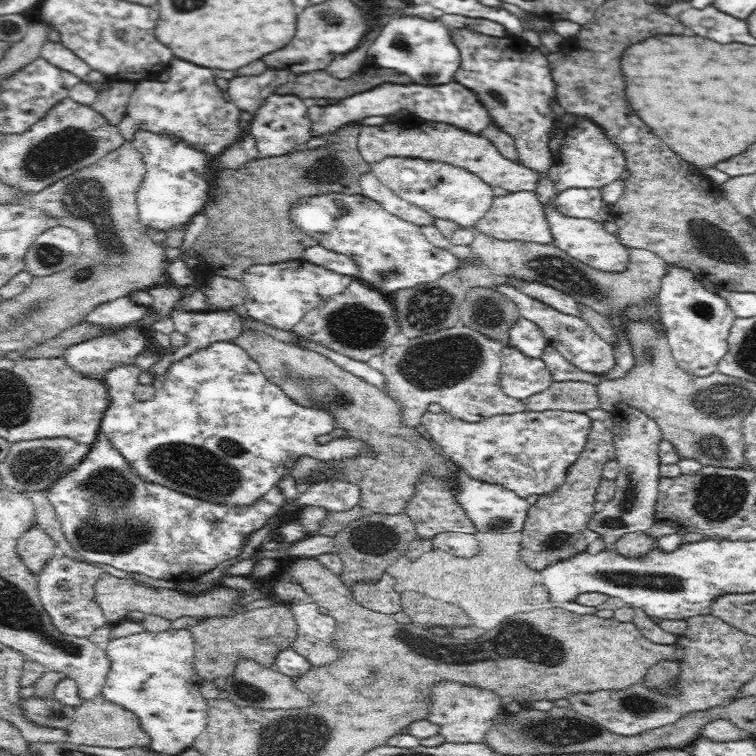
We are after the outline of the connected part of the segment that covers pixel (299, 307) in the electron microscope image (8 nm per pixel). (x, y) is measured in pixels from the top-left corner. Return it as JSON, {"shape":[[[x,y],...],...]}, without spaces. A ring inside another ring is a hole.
{"shape":[[[306,260],[282,261],[272,265],[254,265],[241,277],[247,291],[243,300],[247,313],[260,324],[288,330],[302,320],[305,312],[330,295],[342,292],[353,277],[342,276]]]}

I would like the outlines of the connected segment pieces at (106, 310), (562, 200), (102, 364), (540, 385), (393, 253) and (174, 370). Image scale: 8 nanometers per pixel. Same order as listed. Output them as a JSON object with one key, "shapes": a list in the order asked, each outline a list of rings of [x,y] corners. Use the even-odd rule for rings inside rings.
{"shapes":[[[[122,297],[108,304],[98,306],[84,320],[100,325],[125,325],[135,321],[143,311],[143,307],[128,297]]],[[[597,188],[562,189],[556,205],[573,218],[594,218],[605,206],[602,193]]],[[[126,328],[112,336],[66,347],[62,356],[76,372],[104,380],[104,374],[114,367],[133,364],[143,350],[142,345],[142,330]]],[[[504,346],[499,355],[502,362],[500,383],[502,383],[504,392],[508,393],[508,396],[526,400],[527,396],[547,391],[551,387],[553,376],[542,360],[526,358],[511,346]]],[[[330,194],[326,197],[301,199],[298,200],[297,205],[292,208],[290,215],[293,216],[292,221],[295,222],[300,229],[302,229],[308,235],[316,237],[318,240],[320,240],[320,244],[324,245],[324,247],[332,249],[336,252],[352,255],[352,257],[354,257],[354,259],[360,263],[360,271],[362,271],[362,274],[360,274],[359,279],[363,282],[366,282],[368,285],[371,285],[372,287],[384,292],[388,296],[390,296],[394,291],[400,291],[401,289],[405,288],[414,288],[419,284],[431,283],[432,281],[438,280],[443,278],[443,276],[450,274],[450,272],[456,272],[456,270],[460,270],[462,266],[463,268],[466,268],[466,266],[476,266],[476,264],[482,266],[482,259],[480,259],[480,257],[469,256],[467,258],[460,259],[454,256],[454,254],[450,253],[449,249],[442,249],[441,247],[432,245],[431,242],[424,236],[422,230],[419,227],[416,227],[410,223],[404,223],[404,221],[400,221],[400,219],[396,218],[396,216],[390,216],[390,214],[383,211],[383,208],[379,204],[376,204],[375,202],[372,202],[371,200],[368,200],[367,198],[364,198],[360,195],[346,196],[345,194]]],[[[214,342],[208,348],[192,354],[190,358],[184,358],[181,362],[172,364],[162,374],[156,374],[156,372],[146,372],[146,374],[150,374],[150,384],[154,388],[152,399],[147,401],[124,400],[122,396],[116,396],[114,400],[111,400],[110,406],[104,413],[99,425],[99,432],[113,450],[125,460],[125,464],[140,480],[164,486],[164,488],[169,488],[174,492],[184,492],[184,496],[196,498],[196,500],[202,500],[202,502],[207,502],[208,504],[225,506],[226,508],[231,508],[231,510],[252,508],[258,500],[262,499],[266,492],[278,485],[285,477],[288,477],[291,466],[298,457],[304,455],[311,457],[316,452],[318,443],[315,438],[317,436],[332,434],[338,428],[338,421],[336,421],[336,417],[332,415],[332,412],[324,407],[318,407],[318,405],[303,405],[296,402],[281,387],[270,382],[261,372],[255,360],[243,348],[234,343]]]]}

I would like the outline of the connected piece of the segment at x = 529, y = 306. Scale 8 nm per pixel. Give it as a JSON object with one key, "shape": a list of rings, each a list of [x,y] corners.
{"shape":[[[496,283],[489,287],[490,290],[494,290],[494,292],[501,294],[504,298],[511,300],[518,307],[520,314],[524,318],[535,322],[542,329],[544,336],[546,336],[547,346],[559,352],[568,365],[580,370],[580,372],[598,376],[614,366],[613,352],[608,341],[600,338],[600,335],[596,334],[596,331],[591,326],[588,326],[578,315],[569,315],[557,311],[504,283]]]}

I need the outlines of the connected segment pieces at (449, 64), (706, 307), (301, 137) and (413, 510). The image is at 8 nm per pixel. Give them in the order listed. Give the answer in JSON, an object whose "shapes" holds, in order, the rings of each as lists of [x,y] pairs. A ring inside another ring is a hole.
{"shapes":[[[[406,12],[390,18],[386,28],[370,46],[370,52],[366,51],[365,54],[376,58],[374,62],[378,68],[406,74],[413,84],[424,87],[448,84],[458,72],[461,62],[459,48],[456,48],[448,26],[440,20],[426,20],[421,15]]],[[[667,263],[665,271],[660,277],[658,300],[660,301],[660,316],[664,321],[666,341],[671,350],[671,355],[680,371],[684,371],[693,378],[706,378],[718,370],[722,357],[727,353],[726,337],[735,316],[729,311],[728,305],[720,298],[718,293],[705,289],[703,280],[687,268],[680,265]]],[[[271,94],[262,107],[252,112],[244,126],[254,135],[258,151],[262,152],[265,157],[284,156],[289,152],[294,152],[294,146],[298,146],[298,143],[305,141],[313,134],[307,108],[300,99],[292,96]]],[[[424,469],[413,484],[413,495],[404,505],[405,513],[413,520],[417,536],[431,538],[433,534],[443,532],[461,532],[475,535],[479,530],[470,515],[466,514],[464,507],[460,505],[458,496],[460,493],[459,480],[448,475],[434,474]]]]}

